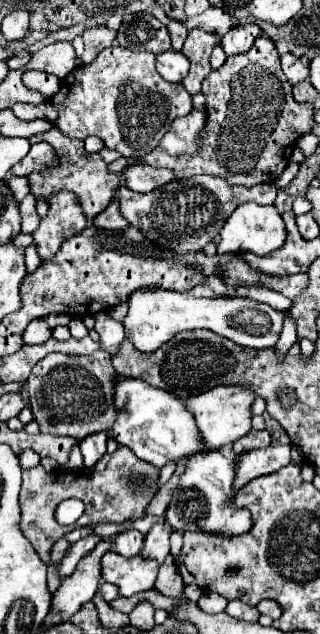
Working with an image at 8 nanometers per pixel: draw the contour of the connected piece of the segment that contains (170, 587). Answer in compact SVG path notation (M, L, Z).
M160 566L158 580L156 580L154 588L158 592L162 592L164 596L184 598L184 582L182 582L182 576L178 574L176 566Z

